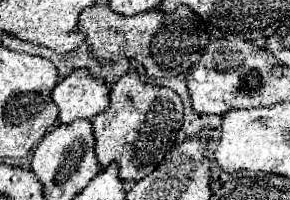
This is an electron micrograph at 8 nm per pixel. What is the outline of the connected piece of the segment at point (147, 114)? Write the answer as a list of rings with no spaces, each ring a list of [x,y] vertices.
[[[133,68],[111,86],[109,98],[111,104],[107,110],[91,120],[97,140],[97,158],[101,166],[117,162],[121,180],[141,180],[165,158],[169,144],[175,144],[183,124],[183,102],[179,94],[169,88],[143,84],[139,72]]]

